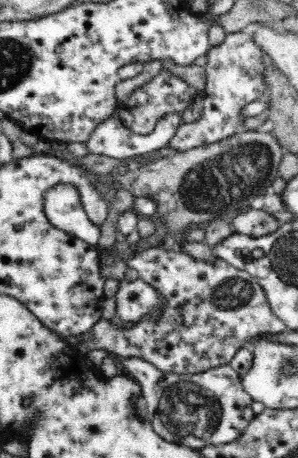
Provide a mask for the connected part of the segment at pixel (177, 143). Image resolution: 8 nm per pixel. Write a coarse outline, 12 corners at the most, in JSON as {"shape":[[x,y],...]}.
{"shape":[[229,33],[207,53],[205,115],[183,123],[181,153],[239,131],[265,99],[265,51]]}

